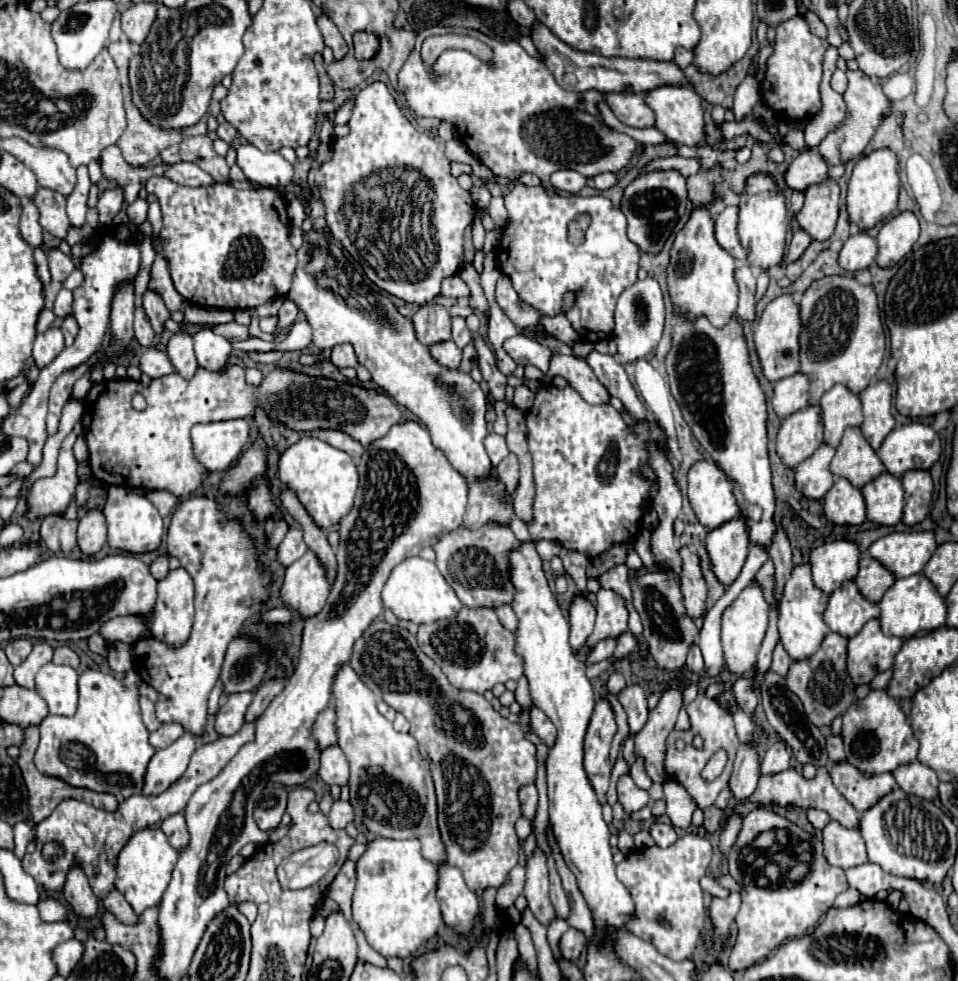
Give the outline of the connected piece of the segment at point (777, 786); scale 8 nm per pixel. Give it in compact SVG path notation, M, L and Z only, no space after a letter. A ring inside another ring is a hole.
M789 768L777 774L769 774L769 776L761 776L757 790L753 792L753 796L749 798L755 804L761 806L799 806L799 808L819 808L825 810L833 820L837 820L839 824L843 824L845 828L857 828L859 826L859 812L839 794L839 790L833 786L831 776L825 768L817 768L817 774L809 780L803 774L799 774L797 770Z

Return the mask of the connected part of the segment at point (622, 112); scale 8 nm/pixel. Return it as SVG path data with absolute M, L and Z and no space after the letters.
M607 94L607 104L613 114L627 126L649 128L655 126L655 114L641 94Z

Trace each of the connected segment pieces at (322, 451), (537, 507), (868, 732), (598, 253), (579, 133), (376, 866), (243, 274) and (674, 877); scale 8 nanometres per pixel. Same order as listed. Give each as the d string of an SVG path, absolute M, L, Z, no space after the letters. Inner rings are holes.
M303 436L299 442L289 446L279 458L279 478L285 486L297 492L301 504L323 530L335 526L351 508L357 492L357 468L349 454L329 446L315 436Z
M541 386L535 394L533 406L527 410L527 442L533 456L533 480L535 480L535 500L533 500L533 520L527 524L531 540L541 538L555 540L561 546L577 552L587 552L591 558L603 554L615 544L633 542L631 538L639 534L641 518L647 504L657 494L657 480L643 474L643 466L649 466L649 448L657 444L667 446L665 430L653 418L635 420L633 426L621 418L621 412L611 404L593 406L587 404L573 388Z
M871 690L863 700L849 706L843 714L841 738L847 760L867 774L893 772L899 764L913 762L919 752L919 742L907 724L905 712L895 698L889 698L887 690Z
M517 182L511 192L505 196L505 208L509 212L507 226L501 234L501 240L495 248L497 262L501 266L501 272L511 278L513 288L519 292L521 300L541 310L545 316L555 316L563 312L563 298L567 292L575 292L575 304L571 310L565 310L565 316L573 324L573 328L579 334L579 340L583 342L599 342L609 340L613 336L613 310L617 306L619 294L629 288L633 282L637 282L639 272L639 258L641 250L633 246L627 238L627 222L625 214L611 204L605 196L563 196L553 194L549 196L545 188L535 186L529 188L521 182ZM579 214L589 214L591 224L585 232L583 244L571 244L567 240L567 224L571 220L577 220Z
M431 26L425 28L417 34L417 44L407 62L403 64L399 72L399 88L407 98L409 108L417 116L425 118L439 118L439 120L449 120L455 124L459 140L469 148L469 152L475 156L475 144L485 146L485 150L477 148L477 158L495 174L495 176L505 176L509 180L517 180L523 172L533 172L541 178L543 186L549 188L549 176L561 168L575 170L583 176L597 176L601 172L613 172L617 174L621 168L627 166L631 160L637 142L629 138L627 134L621 134L613 128L609 128L599 114L591 114L587 108L597 108L605 96L597 90L589 92L569 92L563 90L553 74L547 70L547 66L539 60L529 56L515 40L513 42L499 42L495 38L485 36L479 30L469 30L469 28L451 28L451 26ZM435 34L467 34L473 36L493 50L493 60L483 62L477 56L473 56L467 50L445 50L441 56L427 66L421 58L421 44L425 38L435 36Z
M375 838L369 842L365 854L357 860L357 888L353 894L353 922L359 924L371 948L385 958L409 958L425 942L433 940L443 924L441 908L437 902L437 866L421 856L419 840L391 840Z
M153 176L147 182L145 190L155 194L161 204L163 256L169 262L171 278L177 292L187 302L209 308L243 310L289 294L293 270L297 268L297 250L289 242L287 204L277 190L259 184L249 190L233 190L227 184L219 182L215 182L213 186L191 188L179 186L161 176Z
M685 834L669 848L641 848L641 852L629 854L621 864L617 864L617 878L631 892L635 902L635 912L625 928L647 940L675 962L693 956L699 934L705 928L705 904L699 878L707 872L713 848L707 838ZM701 918L701 920L699 920Z

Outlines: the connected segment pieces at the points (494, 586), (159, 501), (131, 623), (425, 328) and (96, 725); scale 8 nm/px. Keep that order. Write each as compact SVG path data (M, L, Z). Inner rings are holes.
M485 524L477 530L467 530L465 526L445 534L435 546L437 568L443 578L453 586L457 598L467 608L497 608L513 602L515 586L511 582L511 550L519 548L515 534L501 524Z
M151 490L145 496L149 498L149 502L153 502L153 506L159 510L161 516L169 516L171 510L173 510L173 506L177 504L177 498L173 494L165 492L165 490L155 490L155 492Z
M137 614L133 616L117 616L117 618L111 618L109 622L105 622L101 626L101 634L107 642L137 642L141 632L145 632L149 628L149 622L151 618L137 618Z
M439 304L421 306L413 314L417 340L423 344L437 344L451 338L451 314Z
M87 668L79 676L79 708L75 716L51 716L49 714L39 724L41 740L35 752L37 770L41 770L47 776L59 776L71 786L115 794L119 800L125 800L131 794L141 794L147 764L155 754L155 748L149 744L149 730L141 720L141 710L139 710L139 686L141 684L143 680L135 670L129 670L123 678L115 678L101 670Z

